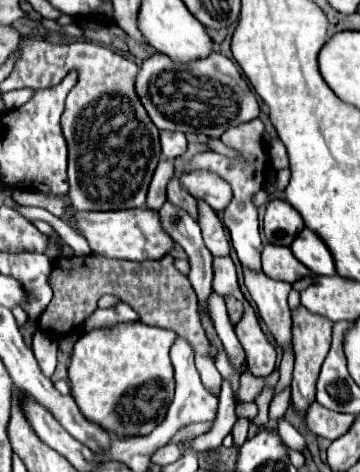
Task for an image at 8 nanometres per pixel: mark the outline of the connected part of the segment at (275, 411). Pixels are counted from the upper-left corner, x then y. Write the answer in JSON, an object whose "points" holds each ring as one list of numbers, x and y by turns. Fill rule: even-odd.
{"points":[[286,387,286,389,282,389,280,393,274,395,274,399,270,403,270,421,284,417,288,407,290,407,290,387]]}

